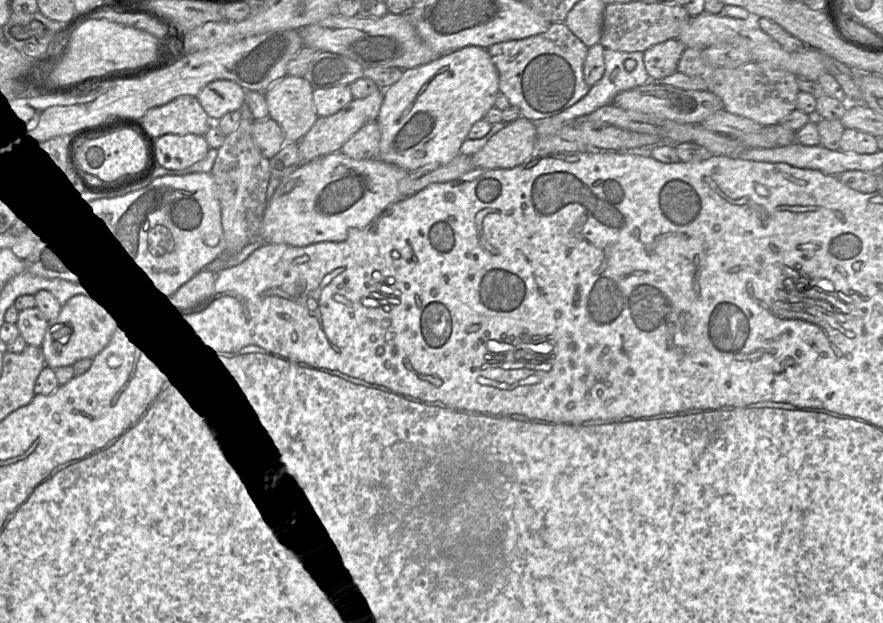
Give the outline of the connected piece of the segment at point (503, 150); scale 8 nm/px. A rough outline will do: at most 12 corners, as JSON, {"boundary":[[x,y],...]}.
{"boundary":[[508,123],[470,155],[483,169],[511,169],[536,157],[535,124]]}

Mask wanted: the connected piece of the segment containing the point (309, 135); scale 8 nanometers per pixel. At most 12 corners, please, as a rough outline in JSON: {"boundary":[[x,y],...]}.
{"boundary":[[383,89],[318,117],[297,143],[300,164],[339,152],[376,121]]}

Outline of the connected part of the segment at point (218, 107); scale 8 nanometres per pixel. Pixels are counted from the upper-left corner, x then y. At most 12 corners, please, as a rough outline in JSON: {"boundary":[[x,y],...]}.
{"boundary":[[218,79],[196,96],[212,122],[245,107],[246,91]]}

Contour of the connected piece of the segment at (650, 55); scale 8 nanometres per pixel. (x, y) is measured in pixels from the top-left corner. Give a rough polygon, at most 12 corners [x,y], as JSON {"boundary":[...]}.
{"boundary":[[669,39],[645,50],[650,79],[674,74],[685,48]]}

